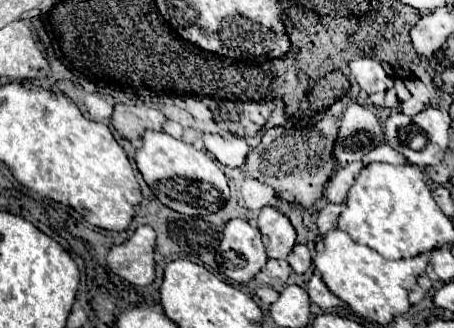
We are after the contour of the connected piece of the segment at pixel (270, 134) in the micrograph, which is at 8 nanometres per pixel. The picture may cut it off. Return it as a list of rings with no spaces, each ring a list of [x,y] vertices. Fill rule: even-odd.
[[[332,115],[322,117],[318,123],[308,127],[270,127],[262,135],[262,141],[248,153],[246,163],[242,165],[242,173],[248,179],[256,179],[280,193],[290,193],[294,203],[318,211],[318,201],[324,197],[324,187],[330,177],[336,173],[338,165],[334,165],[334,141],[338,137],[338,119]]]

